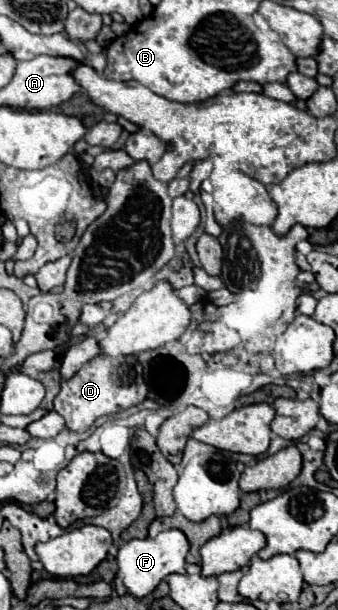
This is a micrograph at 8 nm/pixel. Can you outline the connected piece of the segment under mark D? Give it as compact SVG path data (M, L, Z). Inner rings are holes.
M100 354L86 362L70 380L60 380L60 392L54 398L54 410L66 420L66 428L72 432L86 432L96 418L116 414L146 400L148 388L142 376L142 366L134 356L110 358Z

